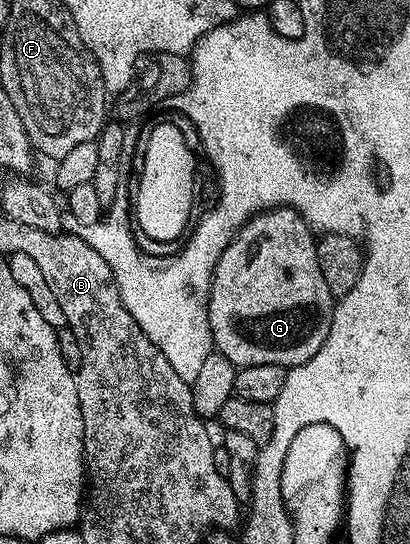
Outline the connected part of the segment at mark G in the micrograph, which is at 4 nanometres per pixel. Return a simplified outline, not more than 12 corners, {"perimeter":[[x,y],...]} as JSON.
{"perimeter":[[295,207],[240,224],[208,325],[240,368],[296,368],[334,297]]}

